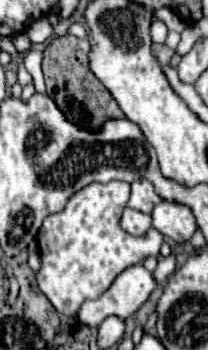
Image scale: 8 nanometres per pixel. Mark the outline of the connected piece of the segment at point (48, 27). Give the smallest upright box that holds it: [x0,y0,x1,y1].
[27,17,53,43]

